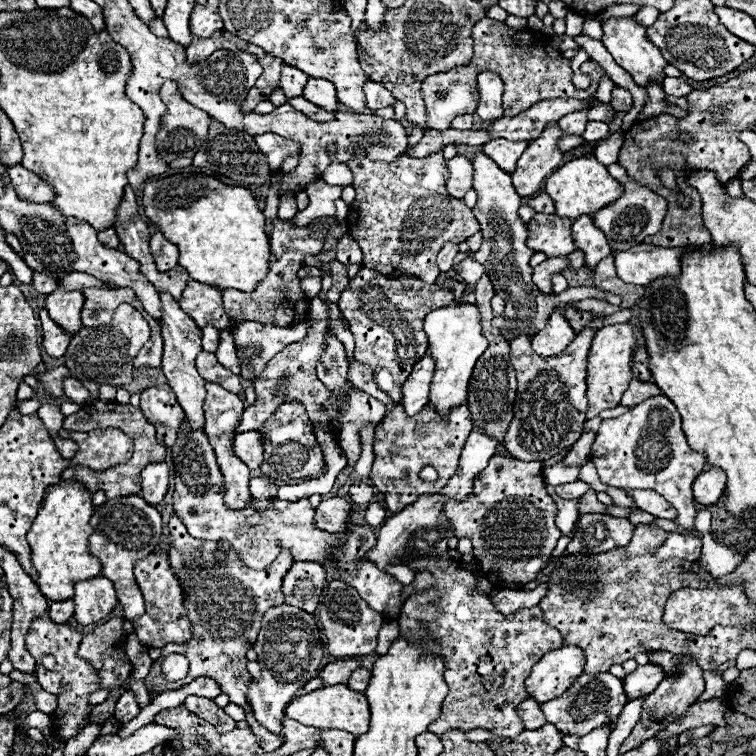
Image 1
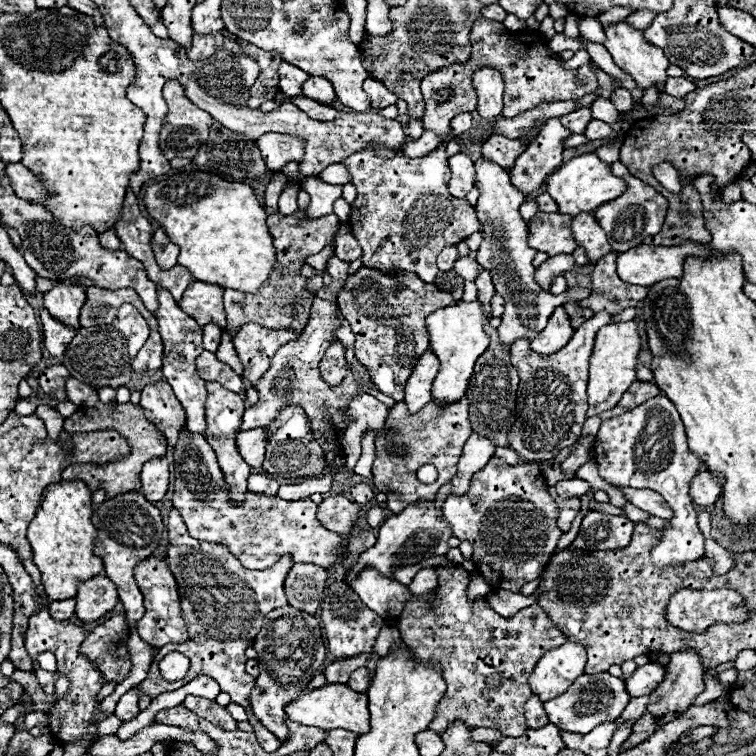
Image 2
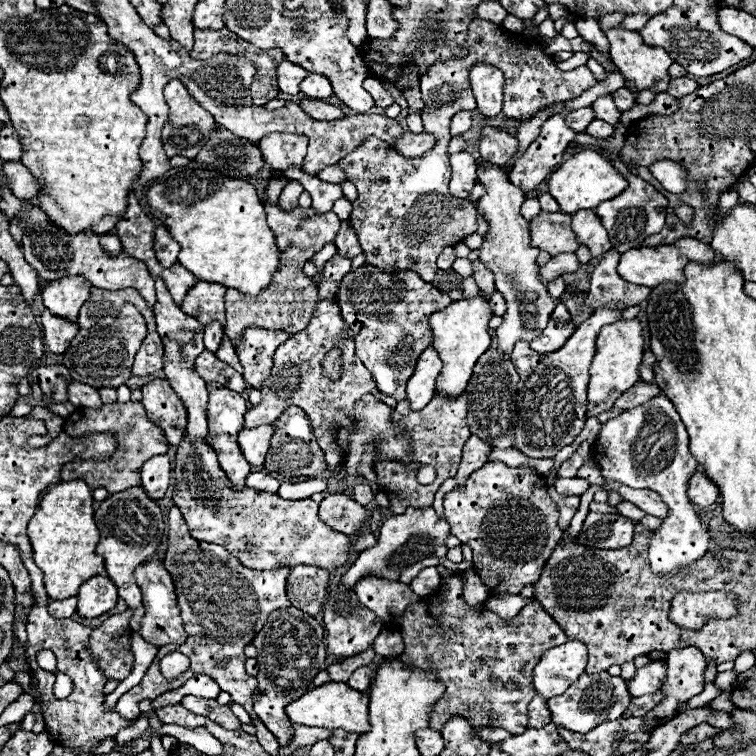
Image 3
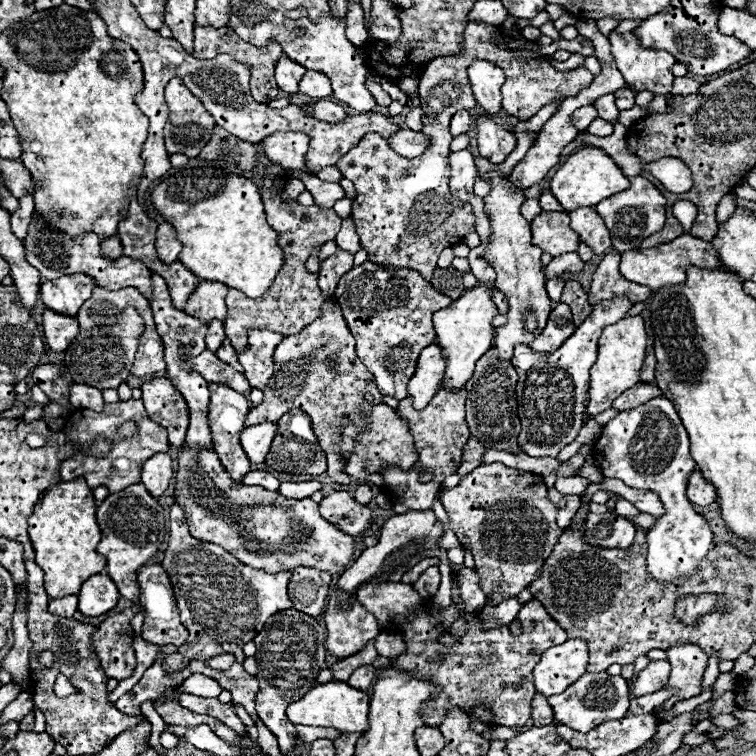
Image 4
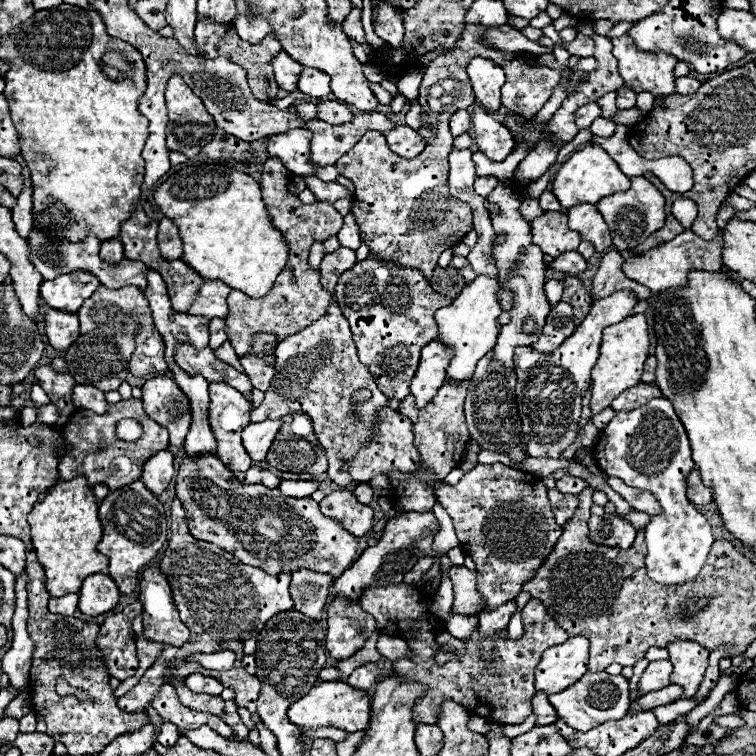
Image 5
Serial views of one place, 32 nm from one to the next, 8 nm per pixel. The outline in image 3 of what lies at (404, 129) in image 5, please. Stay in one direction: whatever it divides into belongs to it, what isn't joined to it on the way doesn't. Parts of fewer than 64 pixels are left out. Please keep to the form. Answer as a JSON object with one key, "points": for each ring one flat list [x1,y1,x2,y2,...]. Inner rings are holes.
{"points":[[404,132,394,148,396,148,396,152,400,152,406,158,418,158,424,152,432,150,434,146,436,146,436,138,432,134,428,134,428,132,422,132,418,136,414,136,410,132]]}

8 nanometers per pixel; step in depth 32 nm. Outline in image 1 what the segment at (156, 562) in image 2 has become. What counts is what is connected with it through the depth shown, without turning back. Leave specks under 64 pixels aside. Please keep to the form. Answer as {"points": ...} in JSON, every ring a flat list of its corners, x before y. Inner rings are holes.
{"points":[[152,552,144,560,138,560,134,564,134,576,138,580,138,586,142,590,142,596,146,600,146,612,132,620,132,628,140,640,140,644,148,648,164,648,172,642,188,642,192,638,192,624,188,620,188,612,184,608,182,598,182,586,176,578,170,560,166,552]]}

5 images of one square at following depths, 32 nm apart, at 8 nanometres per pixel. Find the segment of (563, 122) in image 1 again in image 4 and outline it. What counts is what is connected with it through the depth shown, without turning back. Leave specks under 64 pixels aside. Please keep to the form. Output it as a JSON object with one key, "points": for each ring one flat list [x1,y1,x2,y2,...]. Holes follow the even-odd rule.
{"points":[[590,104,590,106,578,108,578,110,572,114,572,124,574,124,574,128,578,128,580,132,584,132,594,118,598,118,598,112,596,112,596,108]]}

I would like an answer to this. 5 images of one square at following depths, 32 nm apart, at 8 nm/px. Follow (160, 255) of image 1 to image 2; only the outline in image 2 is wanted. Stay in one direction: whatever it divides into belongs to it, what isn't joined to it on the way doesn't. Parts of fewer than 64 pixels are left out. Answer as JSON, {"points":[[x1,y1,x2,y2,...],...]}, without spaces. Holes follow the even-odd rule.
{"points":[[156,230,152,236,152,252,156,256,156,262,162,270,170,270,176,266,176,258,178,258,178,246,174,242,168,240,168,236,164,234,164,230]]}

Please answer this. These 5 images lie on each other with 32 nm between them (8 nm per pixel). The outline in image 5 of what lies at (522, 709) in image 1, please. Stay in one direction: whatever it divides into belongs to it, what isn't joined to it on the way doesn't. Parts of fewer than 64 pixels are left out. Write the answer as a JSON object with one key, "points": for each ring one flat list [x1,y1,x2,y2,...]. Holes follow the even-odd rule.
{"points":[[536,692,532,698,532,712,536,716,536,724,554,724,556,712,552,704,548,704,548,696,544,692]]}

